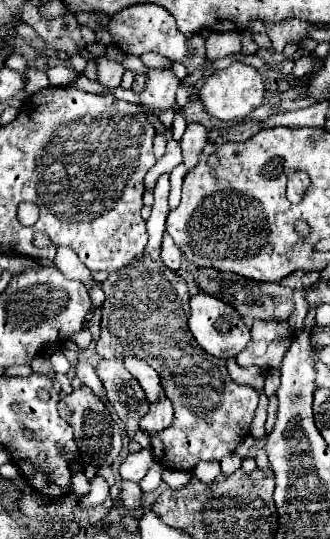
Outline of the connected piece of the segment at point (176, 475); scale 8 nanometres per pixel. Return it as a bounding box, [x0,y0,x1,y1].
[162,468,191,490]

